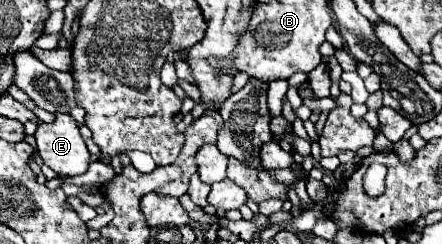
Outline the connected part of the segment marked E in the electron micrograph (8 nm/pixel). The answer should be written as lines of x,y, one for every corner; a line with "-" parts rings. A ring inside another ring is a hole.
58,113
54,123
40,123
36,145
44,163
60,177
82,175
90,165
90,151
78,131
72,115

